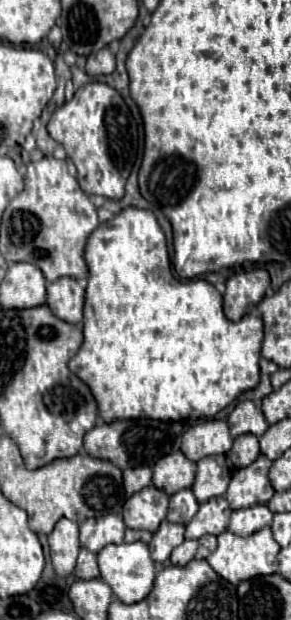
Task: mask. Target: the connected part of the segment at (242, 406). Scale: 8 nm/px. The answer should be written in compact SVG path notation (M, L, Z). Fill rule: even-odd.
M250 400L236 404L232 414L228 416L228 424L230 424L230 432L234 438L242 436L242 434L262 436L268 430L268 422L266 422L262 410Z

